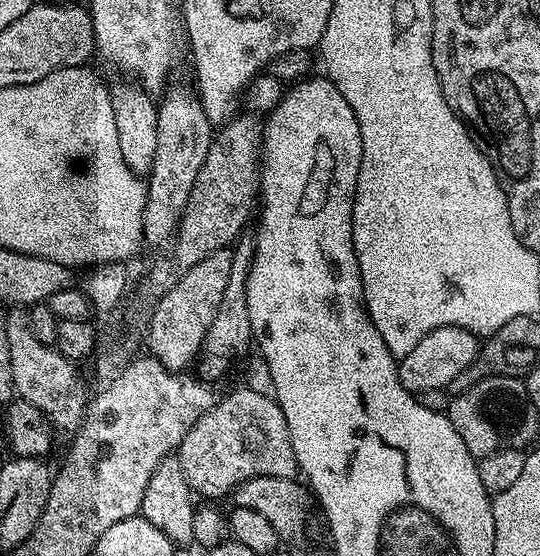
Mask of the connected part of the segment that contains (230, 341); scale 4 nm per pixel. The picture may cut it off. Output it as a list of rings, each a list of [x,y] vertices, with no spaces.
[[[239,239],[233,245],[232,251],[234,257],[232,258],[232,270],[228,274],[228,286],[224,286],[224,294],[220,294],[220,306],[216,309],[216,318],[212,318],[212,326],[208,326],[206,337],[202,343],[200,359],[196,364],[197,375],[207,382],[215,382],[214,380],[220,379],[233,366],[242,344],[249,345],[252,340],[248,322],[246,283],[254,257],[253,239]]]

